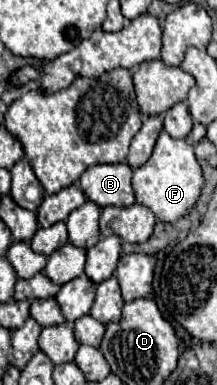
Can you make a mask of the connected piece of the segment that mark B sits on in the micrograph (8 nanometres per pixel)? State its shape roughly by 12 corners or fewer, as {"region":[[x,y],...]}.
{"region":[[87,168],[79,186],[97,206],[131,206],[133,168]]}

